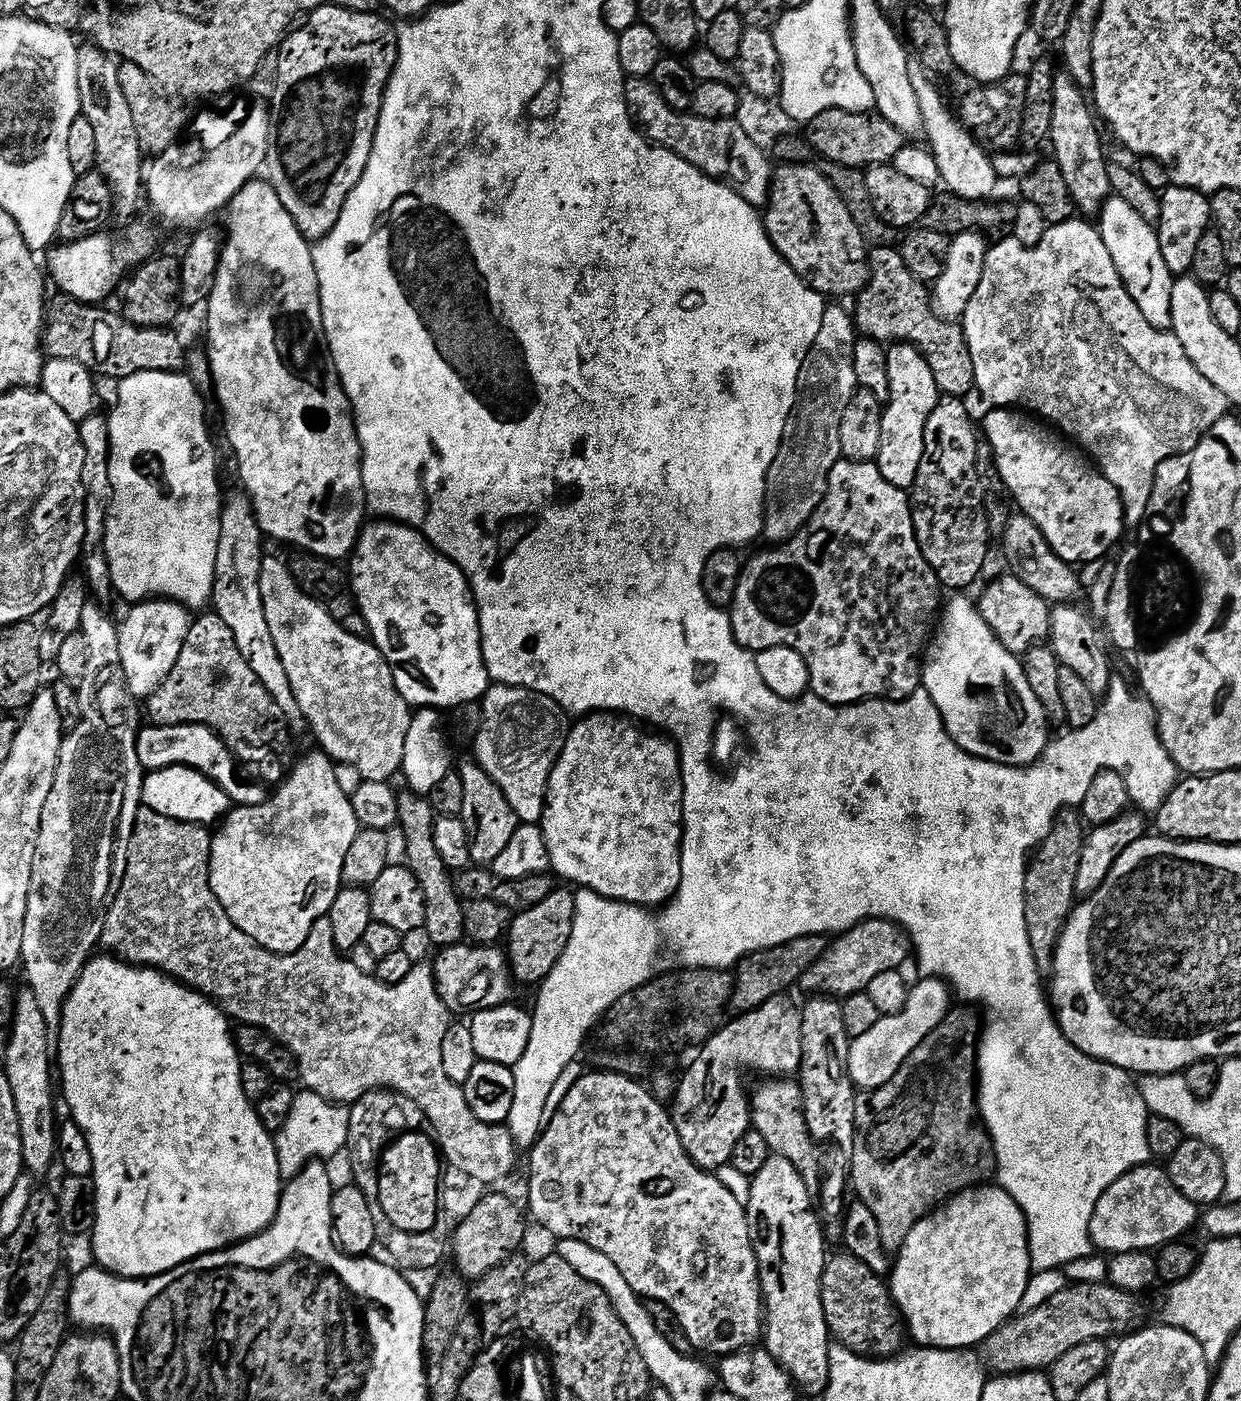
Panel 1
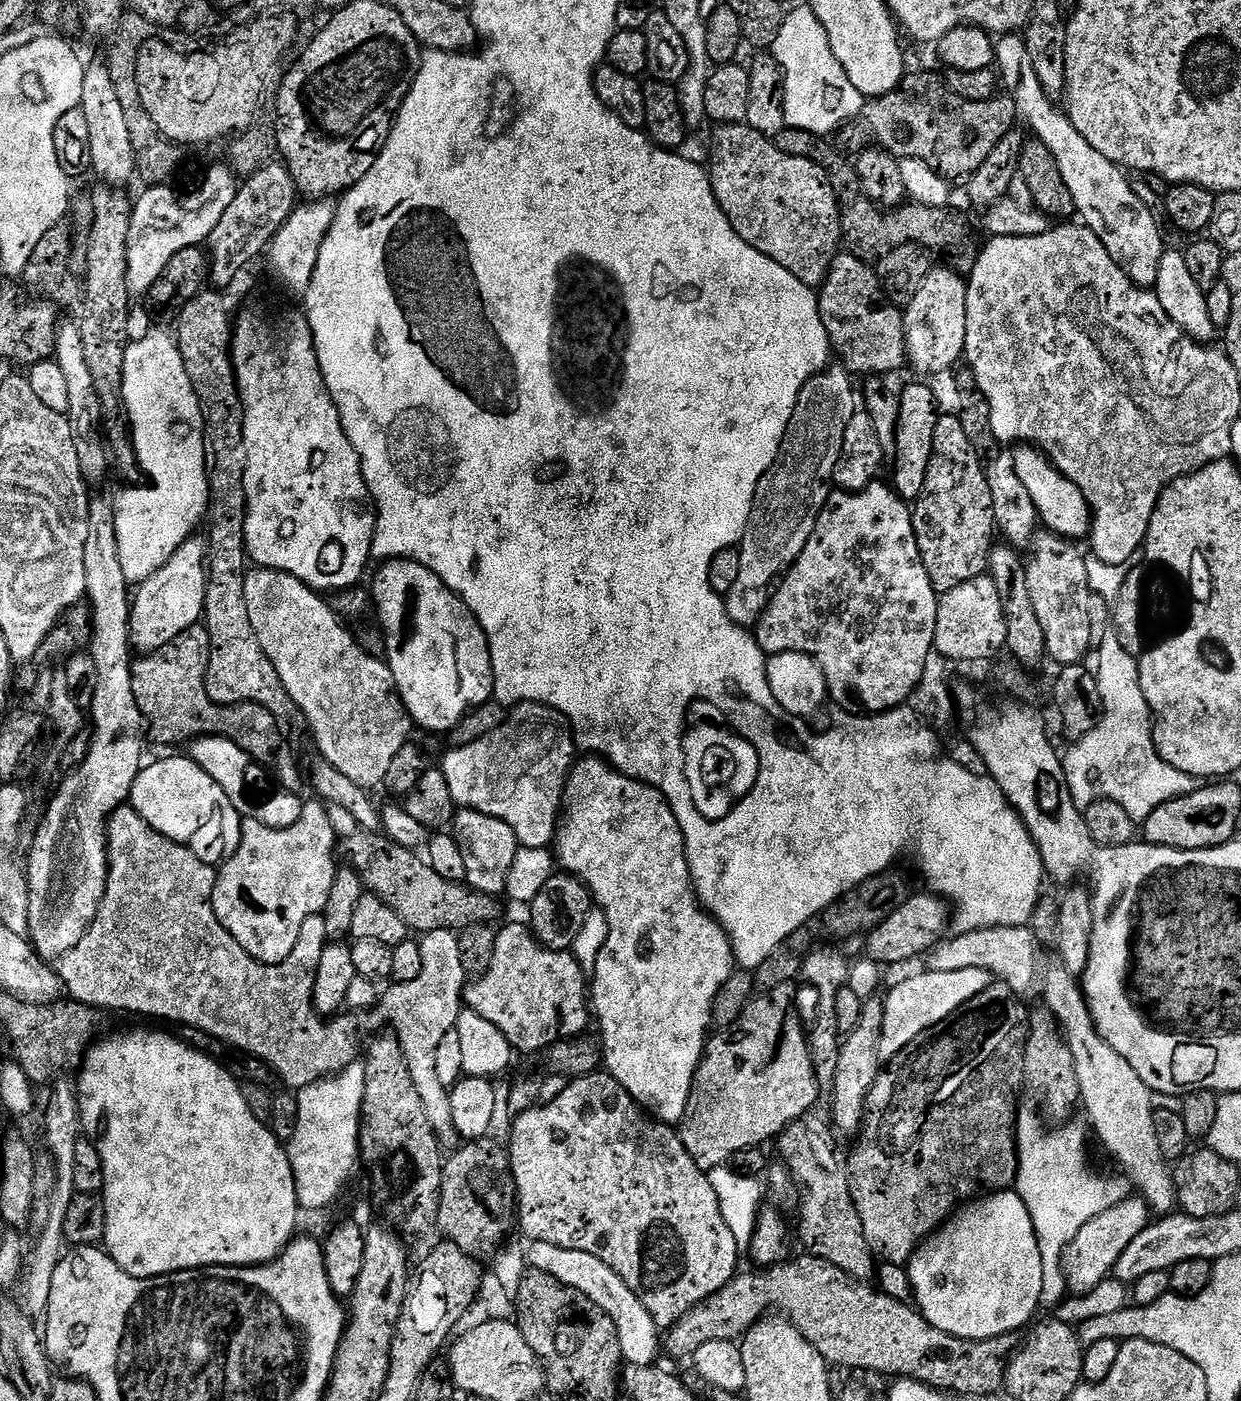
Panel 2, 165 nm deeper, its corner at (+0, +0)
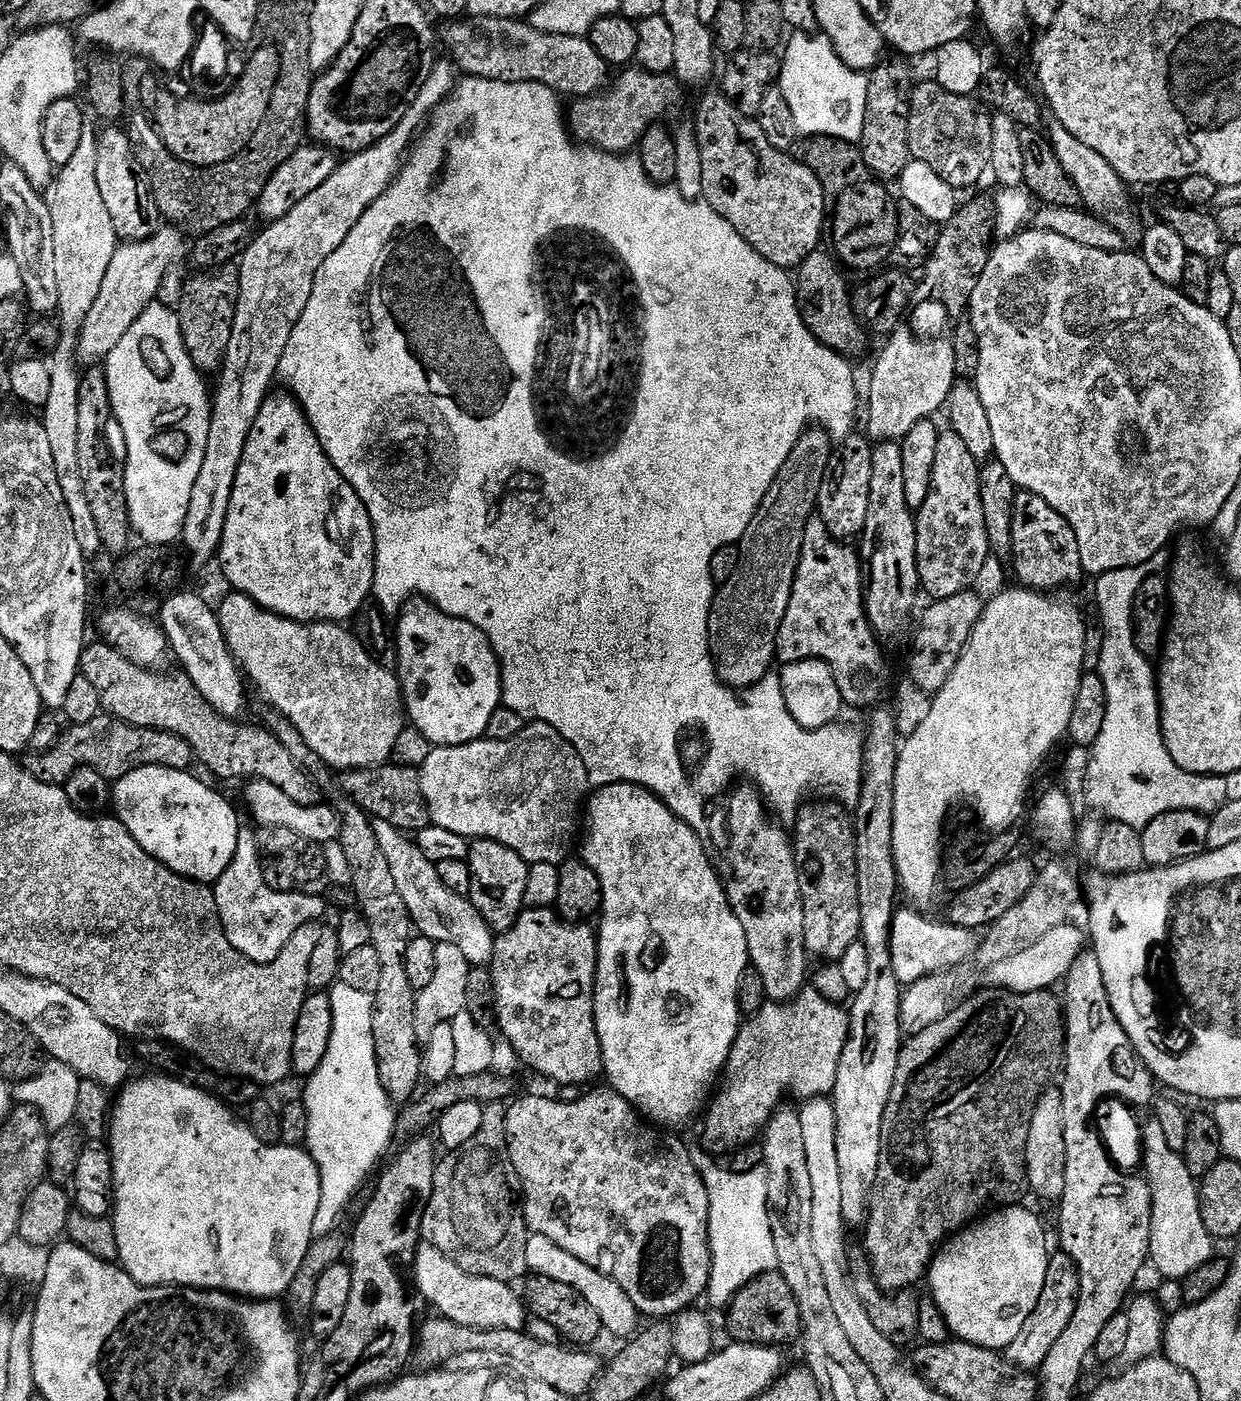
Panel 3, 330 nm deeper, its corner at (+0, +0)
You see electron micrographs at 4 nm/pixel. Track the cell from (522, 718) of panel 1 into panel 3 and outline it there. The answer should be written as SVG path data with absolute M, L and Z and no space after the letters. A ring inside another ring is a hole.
M528 722L525 723L521 732L514 734L514 738L506 738L505 740L481 738L462 746L433 747L430 758L426 758L426 762L418 771L422 792L428 803L428 809L432 815L432 824L435 827L442 830L451 830L452 833L459 836L467 836L469 841L493 840L494 842L502 842L502 846L510 846L510 850L514 850L529 866L533 864L555 864L559 866L573 855L572 847L575 844L577 847L578 844L576 827L579 824L581 827L582 809L585 807L586 797L590 792L590 785L586 774L586 766L582 762L578 750L574 746L570 746L570 742L566 742L566 738L562 738L562 734L558 734L558 730L554 730L554 726Z

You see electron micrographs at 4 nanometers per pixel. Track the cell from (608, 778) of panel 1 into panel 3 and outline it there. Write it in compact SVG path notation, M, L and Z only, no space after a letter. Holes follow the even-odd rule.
M607 784L605 788L597 788L591 793L586 804L586 828L588 837L583 837L582 859L588 863L590 870L598 874L598 882L602 882L604 902L599 913L598 943L596 946L596 1033L602 1046L604 1059L603 1075L608 1076L607 1083L613 1092L622 1098L632 1101L633 1108L641 1117L647 1118L653 1125L664 1130L680 1130L696 1115L705 1111L718 1081L721 1079L726 1062L730 1058L730 1050L736 1041L736 1035L742 1023L742 1013L738 1002L738 990L745 972L749 971L750 961L746 946L746 930L742 930L742 922L734 914L728 901L725 881L720 880L718 873L712 869L712 860L704 849L701 833L695 832L686 822L682 822L666 807L660 797L646 788L636 784Z

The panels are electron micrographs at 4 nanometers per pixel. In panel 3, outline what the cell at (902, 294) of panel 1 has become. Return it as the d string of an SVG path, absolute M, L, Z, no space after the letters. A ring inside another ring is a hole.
M817 250L807 256L795 277L796 301L802 314L802 322L827 348L832 348L845 358L860 356L868 348L869 333L856 316L856 307L852 304L853 293L848 292L848 280L843 276L841 265L827 251Z

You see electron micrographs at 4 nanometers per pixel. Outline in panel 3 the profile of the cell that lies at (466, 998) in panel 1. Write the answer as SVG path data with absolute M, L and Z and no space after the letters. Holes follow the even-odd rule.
M525 907L518 922L496 936L490 971L496 991L498 1029L526 1067L541 1072L556 1084L588 1084L604 1070L594 1010L597 943L598 936L591 923L571 924L552 908Z

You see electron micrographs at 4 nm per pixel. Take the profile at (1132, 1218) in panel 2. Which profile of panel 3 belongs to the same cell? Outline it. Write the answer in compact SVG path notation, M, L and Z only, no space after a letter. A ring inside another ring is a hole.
M1056 1250L1048 1257L1046 1270L1046 1286L1042 1286L1042 1298L1038 1298L1038 1306L1034 1306L1034 1314L1026 1318L1026 1326L1018 1330L1018 1338L1010 1342L1006 1349L1009 1364L1020 1370L1039 1370L1044 1364L1046 1354L1050 1354L1050 1346L1062 1338L1062 1330L1070 1326L1070 1318L1076 1309L1076 1294L1080 1291L1080 1276L1076 1273L1076 1264L1063 1250Z

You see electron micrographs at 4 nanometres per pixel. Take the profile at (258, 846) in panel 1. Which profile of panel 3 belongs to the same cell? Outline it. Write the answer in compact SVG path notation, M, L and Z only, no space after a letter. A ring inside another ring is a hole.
M248 830L240 831L234 858L230 862L226 874L222 874L222 878L215 881L214 891L216 893L216 905L218 906L220 921L224 927L226 938L230 938L230 946L234 946L234 950L238 950L246 958L250 958L259 964L274 962L278 958L278 954L282 954L286 942L290 942L290 938L294 938L294 934L299 928L307 924L317 923L321 919L319 916L324 912L325 903L321 897L304 896L301 892L293 892L291 890L275 892L267 882L269 883L262 867L262 853L257 833L255 831L248 832Z

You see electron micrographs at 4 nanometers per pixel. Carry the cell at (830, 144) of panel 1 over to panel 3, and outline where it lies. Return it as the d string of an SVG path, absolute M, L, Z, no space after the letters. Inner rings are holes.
M935 79L917 83L912 89L908 115L908 137L914 160L926 162L951 188L972 188L991 166L993 113L979 99L942 90Z

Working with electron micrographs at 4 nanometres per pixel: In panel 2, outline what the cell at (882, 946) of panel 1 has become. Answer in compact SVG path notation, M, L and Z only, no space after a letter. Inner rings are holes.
M935 894L923 895L909 895L907 902L899 905L884 922L867 933L867 959L881 966L904 964L915 956L923 957L931 952L941 940L949 935L950 905L948 901Z

